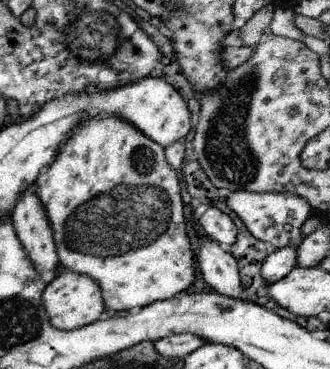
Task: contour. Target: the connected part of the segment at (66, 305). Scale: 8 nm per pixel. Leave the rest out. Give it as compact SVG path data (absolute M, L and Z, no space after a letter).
M59 270L55 280L51 280L47 284L47 288L43 290L41 302L47 310L47 316L51 320L51 326L55 326L57 330L65 330L65 332L73 332L79 326L87 326L97 322L97 318L101 318L103 312L103 294L99 288L99 282L95 282L91 276L85 274L77 274L77 272L67 272L67 270Z

